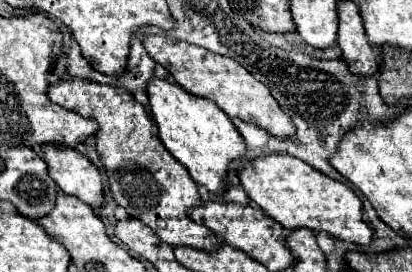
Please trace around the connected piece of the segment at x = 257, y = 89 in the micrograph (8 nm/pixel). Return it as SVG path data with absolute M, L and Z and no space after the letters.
M145 36L143 46L147 54L157 64L161 64L179 86L183 86L187 92L195 96L213 100L229 118L241 118L243 122L255 124L277 138L287 138L295 134L295 124L279 108L277 100L269 94L269 88L263 82L255 80L251 72L245 70L241 64L237 64L233 58L213 54L205 48L199 48L169 36Z

